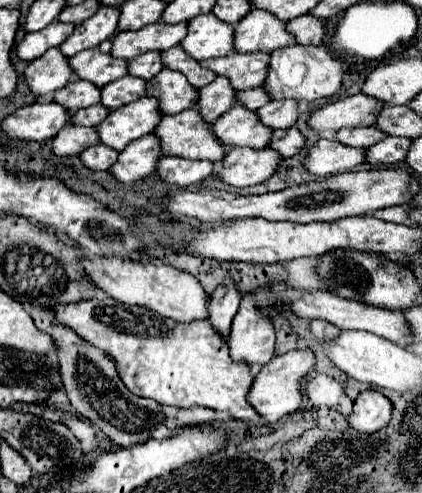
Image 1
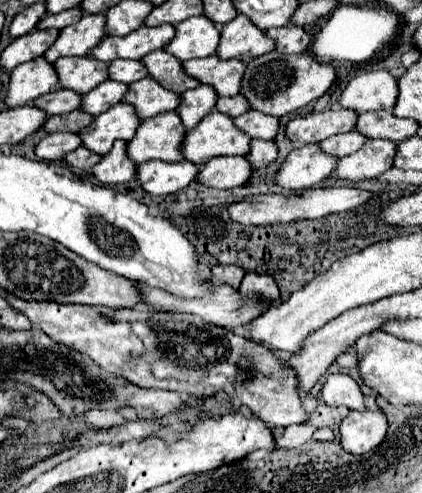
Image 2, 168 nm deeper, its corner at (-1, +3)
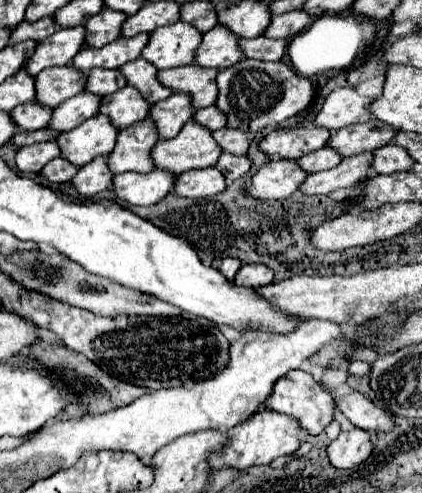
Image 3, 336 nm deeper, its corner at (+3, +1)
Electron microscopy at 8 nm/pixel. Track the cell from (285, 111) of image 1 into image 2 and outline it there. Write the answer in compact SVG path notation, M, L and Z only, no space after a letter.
M248 111L236 117L236 127L248 133L252 139L270 141L278 131L278 117L268 117L258 111Z

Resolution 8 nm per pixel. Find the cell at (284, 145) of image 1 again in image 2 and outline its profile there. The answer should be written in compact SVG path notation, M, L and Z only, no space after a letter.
M252 141L250 151L246 153L248 163L252 163L252 169L262 169L268 163L272 163L278 155L274 141Z

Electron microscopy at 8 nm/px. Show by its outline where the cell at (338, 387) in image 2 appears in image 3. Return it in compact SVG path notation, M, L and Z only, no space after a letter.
M352 391L344 397L338 397L336 407L350 419L352 425L366 429L370 433L390 431L394 427L392 415L388 411L384 411L384 407L372 403L368 397L364 397L358 391Z

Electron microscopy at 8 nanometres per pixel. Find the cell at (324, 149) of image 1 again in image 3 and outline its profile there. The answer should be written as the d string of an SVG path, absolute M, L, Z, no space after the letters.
M270 159L252 179L246 189L256 199L286 199L300 189L308 173L296 159Z

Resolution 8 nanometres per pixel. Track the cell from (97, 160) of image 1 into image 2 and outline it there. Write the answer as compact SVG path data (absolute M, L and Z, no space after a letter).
M78 147L78 149L74 149L72 153L68 153L64 159L66 159L66 163L68 163L70 167L78 167L78 169L90 171L90 169L100 161L100 155L88 151L86 147Z

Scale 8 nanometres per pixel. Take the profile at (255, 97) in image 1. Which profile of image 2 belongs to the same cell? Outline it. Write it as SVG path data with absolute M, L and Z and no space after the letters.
M236 95L236 97L222 97L222 99L218 99L214 109L234 119L234 117L246 113L250 107L248 107L248 101L242 95Z

